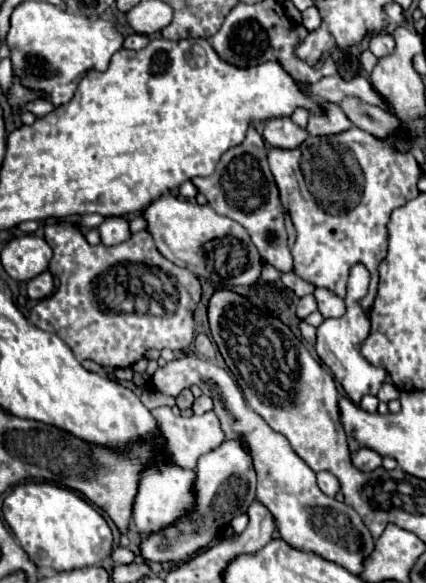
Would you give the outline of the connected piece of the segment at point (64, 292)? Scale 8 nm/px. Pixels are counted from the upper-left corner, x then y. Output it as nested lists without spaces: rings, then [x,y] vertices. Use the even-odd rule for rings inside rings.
[[[70,222],[46,224],[44,240],[54,250],[54,258],[50,262],[50,274],[60,280],[60,286],[54,294],[40,300],[28,314],[30,322],[44,332],[60,334],[60,338],[72,348],[74,356],[82,360],[94,360],[102,366],[112,368],[128,368],[138,358],[144,356],[146,348],[172,348],[184,350],[194,340],[194,320],[192,314],[200,302],[202,284],[198,276],[190,270],[178,268],[168,262],[154,246],[152,236],[142,230],[132,234],[126,242],[116,246],[90,246],[82,232]],[[126,304],[132,308],[126,310]]]

